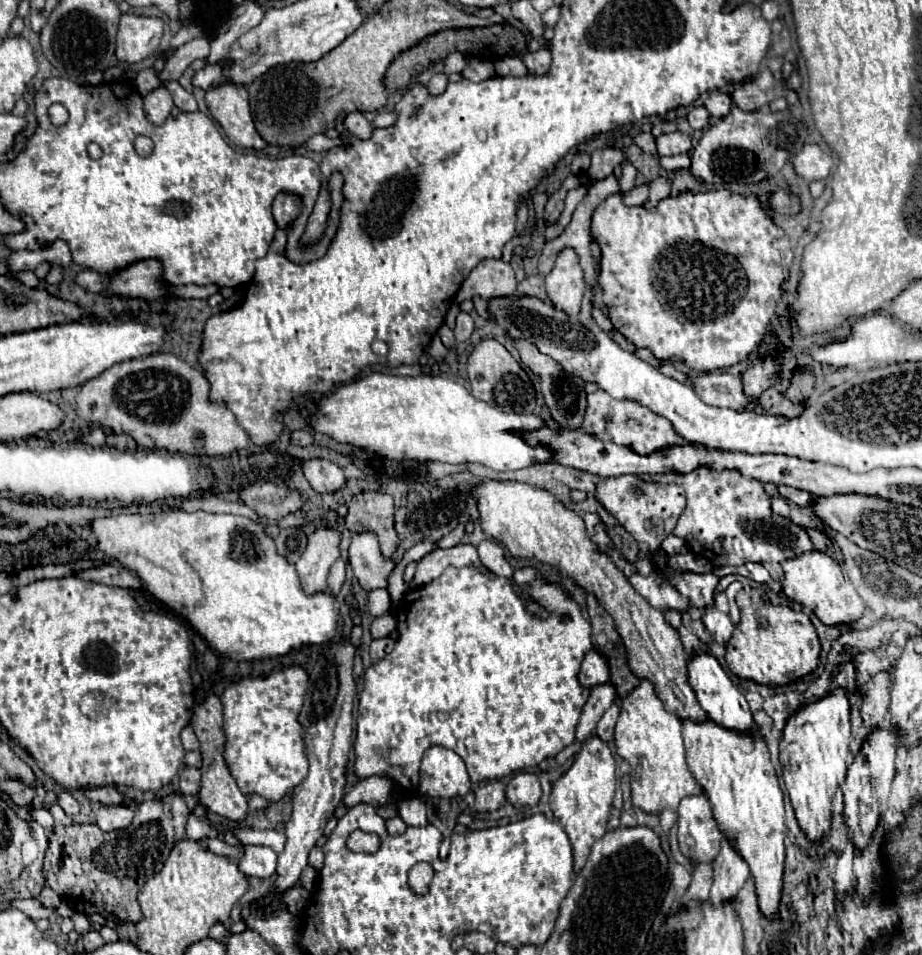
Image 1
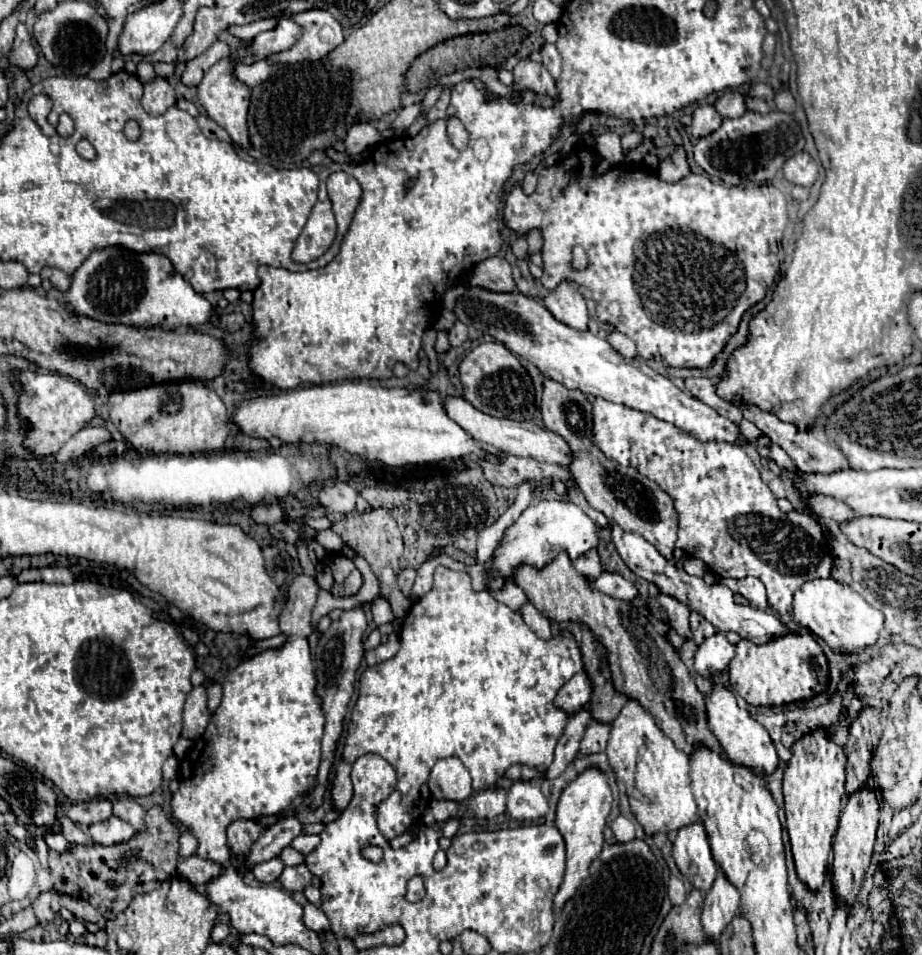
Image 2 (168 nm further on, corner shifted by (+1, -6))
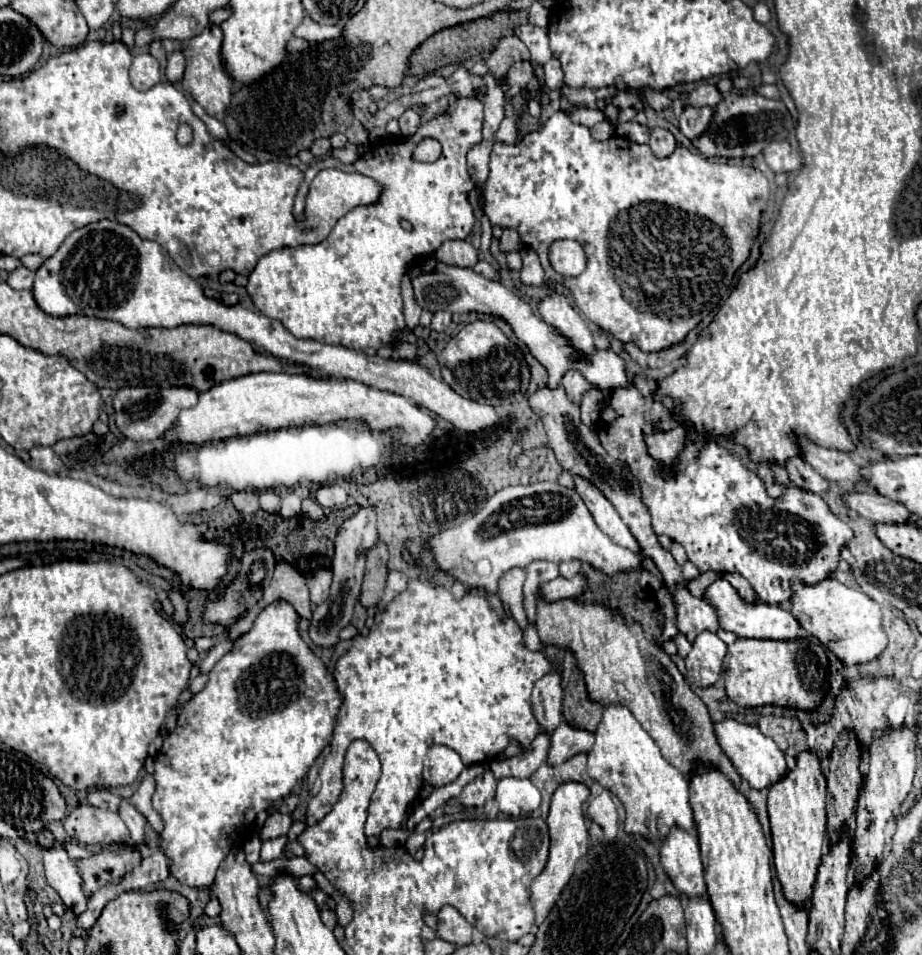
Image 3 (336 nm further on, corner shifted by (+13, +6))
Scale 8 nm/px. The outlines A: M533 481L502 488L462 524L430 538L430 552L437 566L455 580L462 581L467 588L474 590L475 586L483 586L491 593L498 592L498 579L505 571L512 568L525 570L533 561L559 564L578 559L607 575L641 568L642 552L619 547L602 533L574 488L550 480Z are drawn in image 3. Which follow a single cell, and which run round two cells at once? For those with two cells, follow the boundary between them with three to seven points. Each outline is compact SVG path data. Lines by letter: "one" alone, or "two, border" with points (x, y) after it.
A: one

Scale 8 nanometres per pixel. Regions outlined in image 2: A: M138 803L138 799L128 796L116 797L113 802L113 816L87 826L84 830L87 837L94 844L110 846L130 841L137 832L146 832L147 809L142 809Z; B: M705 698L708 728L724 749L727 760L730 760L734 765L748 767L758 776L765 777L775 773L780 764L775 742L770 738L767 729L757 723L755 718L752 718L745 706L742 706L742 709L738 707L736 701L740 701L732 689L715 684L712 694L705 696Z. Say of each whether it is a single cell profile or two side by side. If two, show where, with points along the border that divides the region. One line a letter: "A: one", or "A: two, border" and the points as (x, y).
A: two, border (113, 816), (119, 816), (126, 820), (137, 831)
B: one

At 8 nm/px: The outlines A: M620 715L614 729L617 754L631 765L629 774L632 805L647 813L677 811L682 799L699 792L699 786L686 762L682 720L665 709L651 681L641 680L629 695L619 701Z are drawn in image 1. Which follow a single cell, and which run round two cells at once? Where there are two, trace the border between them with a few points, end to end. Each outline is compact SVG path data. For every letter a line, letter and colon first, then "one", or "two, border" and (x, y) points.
A: one

